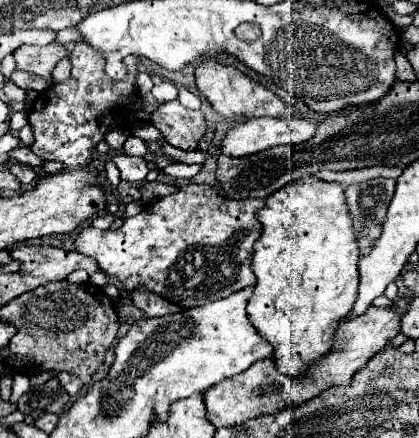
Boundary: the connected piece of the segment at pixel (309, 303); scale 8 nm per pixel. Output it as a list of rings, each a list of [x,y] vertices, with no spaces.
[[[304,176],[270,194],[256,218],[262,224],[262,236],[254,244],[252,270],[258,280],[254,294],[248,300],[248,316],[258,332],[274,346],[278,368],[290,378],[296,378],[306,364],[330,350],[332,336],[340,320],[352,310],[356,300],[360,250],[356,246],[352,216],[348,214],[348,204],[344,198],[344,184]]]

